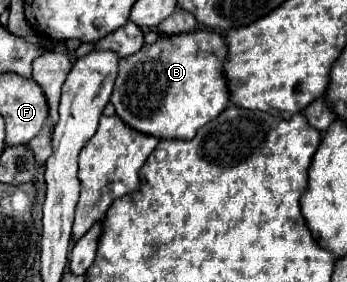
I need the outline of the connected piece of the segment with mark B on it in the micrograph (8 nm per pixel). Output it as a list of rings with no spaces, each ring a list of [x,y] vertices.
[[[195,30],[187,34],[161,36],[161,40],[157,40],[155,44],[145,44],[137,54],[119,60],[119,76],[115,80],[111,104],[115,106],[117,116],[139,132],[159,138],[191,140],[195,132],[203,128],[203,124],[219,116],[229,106],[231,94],[223,70],[225,60],[227,60],[227,42],[219,32]]]

